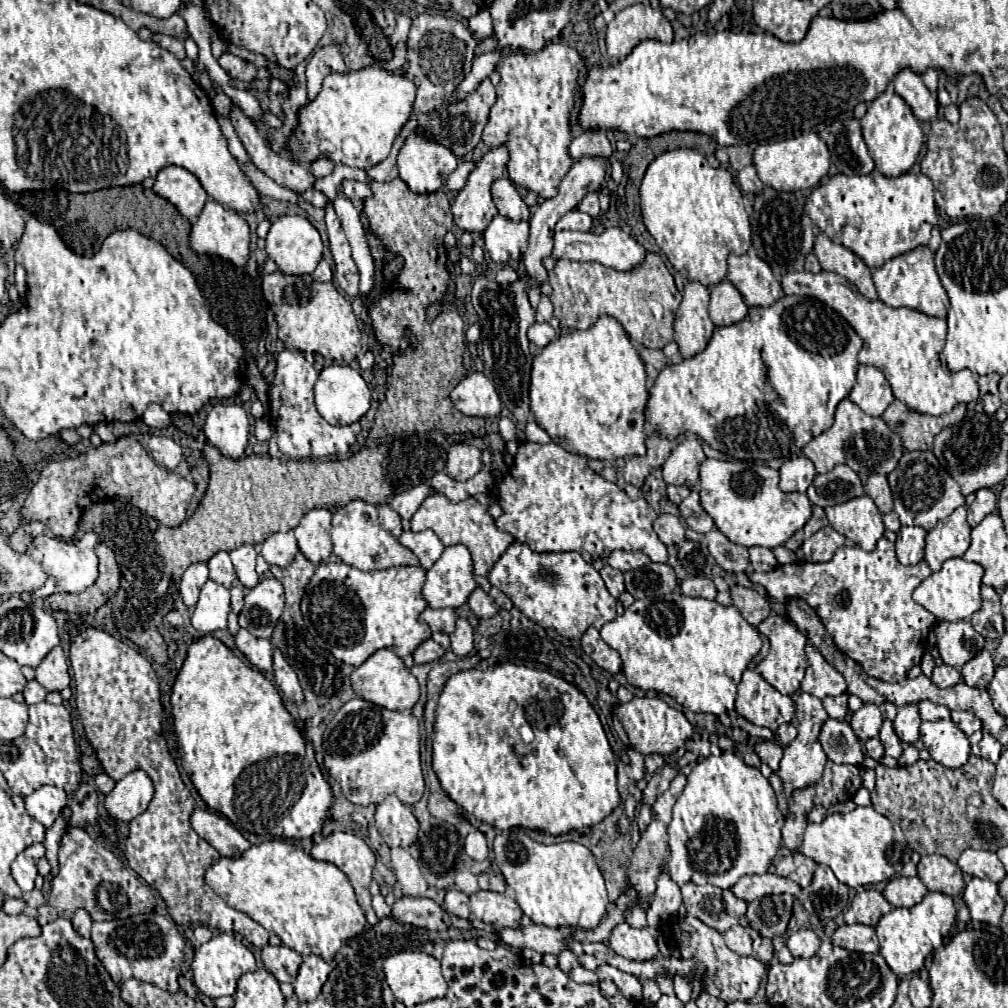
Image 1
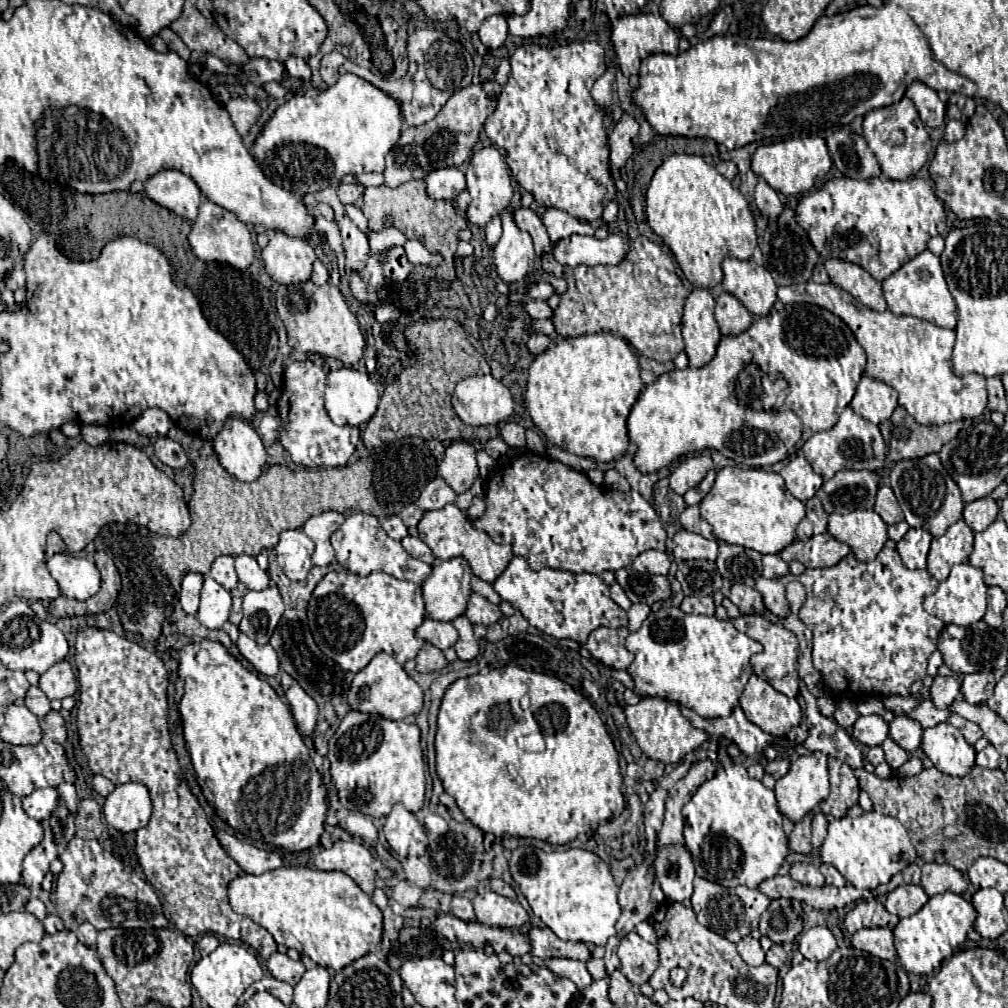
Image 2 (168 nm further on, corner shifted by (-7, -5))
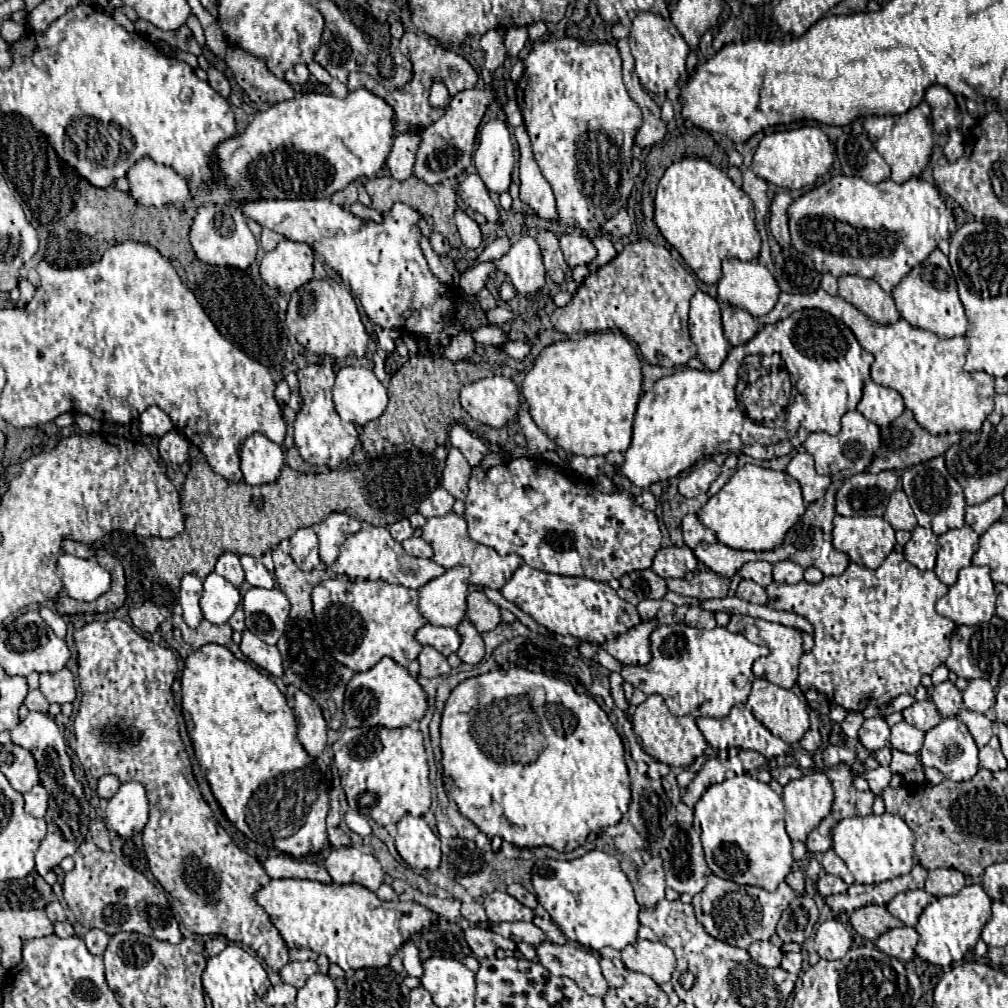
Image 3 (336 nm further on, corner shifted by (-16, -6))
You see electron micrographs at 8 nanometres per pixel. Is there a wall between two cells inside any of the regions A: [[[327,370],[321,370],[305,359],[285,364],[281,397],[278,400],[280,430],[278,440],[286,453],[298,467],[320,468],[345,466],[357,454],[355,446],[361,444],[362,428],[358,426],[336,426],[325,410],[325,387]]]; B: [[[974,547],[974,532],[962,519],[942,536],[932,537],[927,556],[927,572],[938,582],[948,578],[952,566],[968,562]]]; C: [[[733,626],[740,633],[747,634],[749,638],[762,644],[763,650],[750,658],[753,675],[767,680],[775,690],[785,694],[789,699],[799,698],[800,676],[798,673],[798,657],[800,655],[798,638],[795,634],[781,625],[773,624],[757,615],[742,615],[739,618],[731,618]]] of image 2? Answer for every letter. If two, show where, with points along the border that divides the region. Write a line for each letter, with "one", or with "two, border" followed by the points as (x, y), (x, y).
A: one
B: one
C: one

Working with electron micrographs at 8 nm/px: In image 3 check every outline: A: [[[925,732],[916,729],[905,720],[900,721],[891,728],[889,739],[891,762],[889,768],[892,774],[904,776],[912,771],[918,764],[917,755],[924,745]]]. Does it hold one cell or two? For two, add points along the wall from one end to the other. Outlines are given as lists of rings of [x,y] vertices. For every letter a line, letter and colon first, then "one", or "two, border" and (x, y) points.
A: two, border (890, 747), (893, 746), (903, 752), (916, 755)

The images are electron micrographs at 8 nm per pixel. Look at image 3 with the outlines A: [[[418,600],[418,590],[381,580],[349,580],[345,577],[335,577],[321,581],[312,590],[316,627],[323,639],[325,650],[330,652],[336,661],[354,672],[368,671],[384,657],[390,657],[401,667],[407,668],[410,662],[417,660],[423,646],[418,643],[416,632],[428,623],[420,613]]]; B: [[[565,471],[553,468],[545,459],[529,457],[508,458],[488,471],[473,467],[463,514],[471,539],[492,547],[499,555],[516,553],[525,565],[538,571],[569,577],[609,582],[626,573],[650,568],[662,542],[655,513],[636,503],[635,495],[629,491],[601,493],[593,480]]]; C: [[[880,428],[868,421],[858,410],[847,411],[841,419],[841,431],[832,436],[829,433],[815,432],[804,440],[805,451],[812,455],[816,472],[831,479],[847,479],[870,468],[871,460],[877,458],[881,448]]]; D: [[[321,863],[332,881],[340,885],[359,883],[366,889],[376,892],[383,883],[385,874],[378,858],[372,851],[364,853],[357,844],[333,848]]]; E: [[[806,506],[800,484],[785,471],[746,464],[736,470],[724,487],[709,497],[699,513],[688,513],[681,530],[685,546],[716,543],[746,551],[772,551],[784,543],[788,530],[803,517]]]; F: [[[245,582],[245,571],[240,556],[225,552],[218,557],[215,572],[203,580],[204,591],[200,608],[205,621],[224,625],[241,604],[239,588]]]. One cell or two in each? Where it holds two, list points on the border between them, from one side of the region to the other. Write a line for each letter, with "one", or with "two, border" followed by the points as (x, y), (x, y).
A: one
B: one
C: one
D: one
E: two, border (697, 513), (699, 519), (715, 534), (717, 541)
F: two, border (214, 572), (223, 576), (238, 588)

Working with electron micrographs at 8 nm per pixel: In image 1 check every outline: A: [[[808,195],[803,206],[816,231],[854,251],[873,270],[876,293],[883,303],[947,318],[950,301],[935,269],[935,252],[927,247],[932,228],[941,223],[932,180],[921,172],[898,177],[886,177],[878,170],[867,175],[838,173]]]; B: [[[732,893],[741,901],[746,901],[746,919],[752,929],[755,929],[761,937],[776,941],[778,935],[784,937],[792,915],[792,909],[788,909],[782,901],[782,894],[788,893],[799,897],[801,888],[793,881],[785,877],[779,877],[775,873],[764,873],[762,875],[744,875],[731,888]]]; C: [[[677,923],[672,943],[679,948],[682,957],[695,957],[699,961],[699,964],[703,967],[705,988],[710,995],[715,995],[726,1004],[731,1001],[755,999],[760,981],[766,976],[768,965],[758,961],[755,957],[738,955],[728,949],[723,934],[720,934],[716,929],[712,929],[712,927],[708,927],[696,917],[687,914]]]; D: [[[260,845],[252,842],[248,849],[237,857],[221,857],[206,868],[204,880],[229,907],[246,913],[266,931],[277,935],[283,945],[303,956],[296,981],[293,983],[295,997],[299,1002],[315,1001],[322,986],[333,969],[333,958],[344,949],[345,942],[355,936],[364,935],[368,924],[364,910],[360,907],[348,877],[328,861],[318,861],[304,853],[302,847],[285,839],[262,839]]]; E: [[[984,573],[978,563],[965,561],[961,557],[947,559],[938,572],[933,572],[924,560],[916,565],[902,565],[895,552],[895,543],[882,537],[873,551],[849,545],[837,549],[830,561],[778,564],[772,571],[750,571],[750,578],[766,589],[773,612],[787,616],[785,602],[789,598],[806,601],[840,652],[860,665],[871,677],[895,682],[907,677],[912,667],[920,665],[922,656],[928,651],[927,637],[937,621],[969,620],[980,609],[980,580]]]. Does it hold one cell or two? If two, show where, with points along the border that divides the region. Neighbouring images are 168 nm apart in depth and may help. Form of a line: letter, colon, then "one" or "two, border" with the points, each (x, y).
A: two, border (926, 246), (916, 246), (909, 251), (893, 256), (872, 269)
B: two, border (781, 894), (774, 893), (758, 896), (747, 904)
C: one
D: two, border (303, 956), (308, 952), (313, 953), (331, 963)
E: two, border (933, 572), (915, 588), (912, 597), (937, 620)

